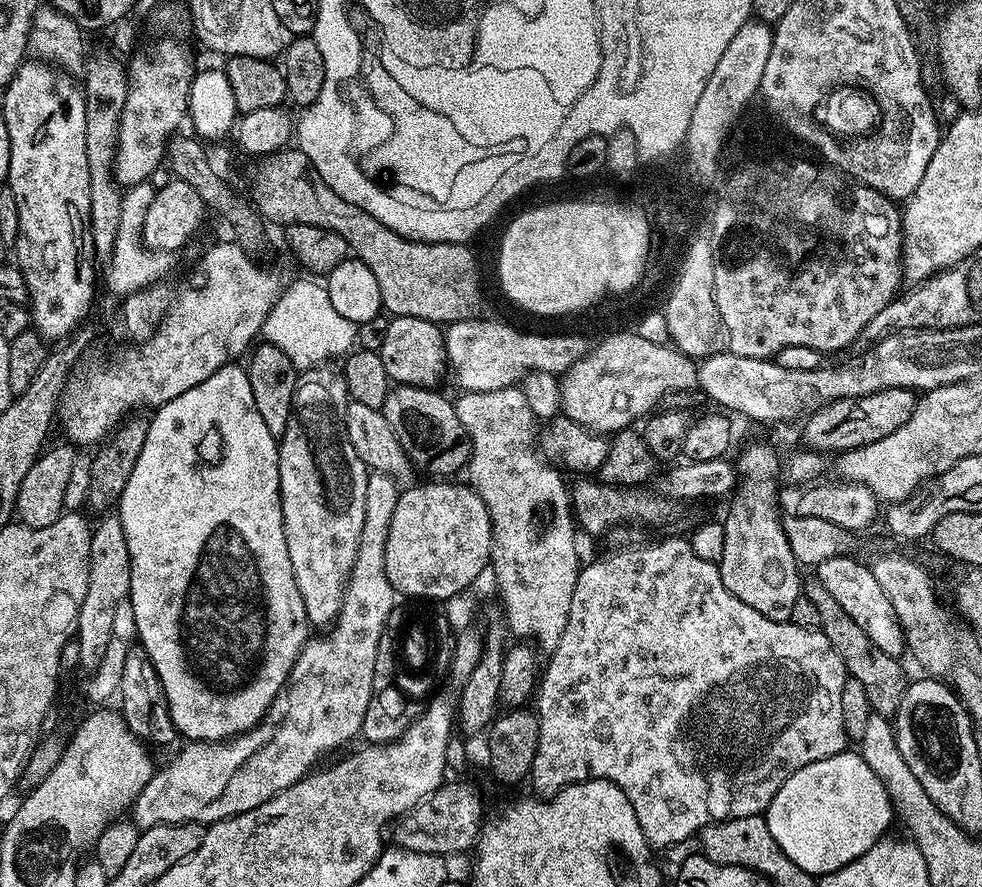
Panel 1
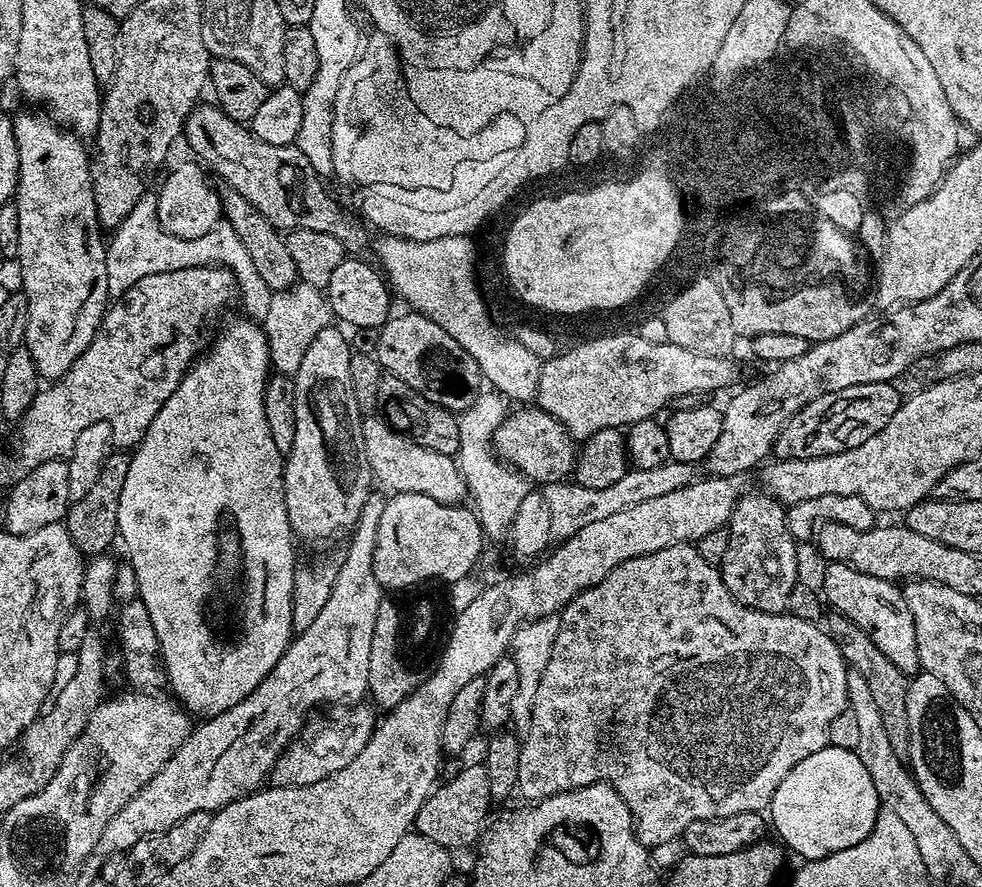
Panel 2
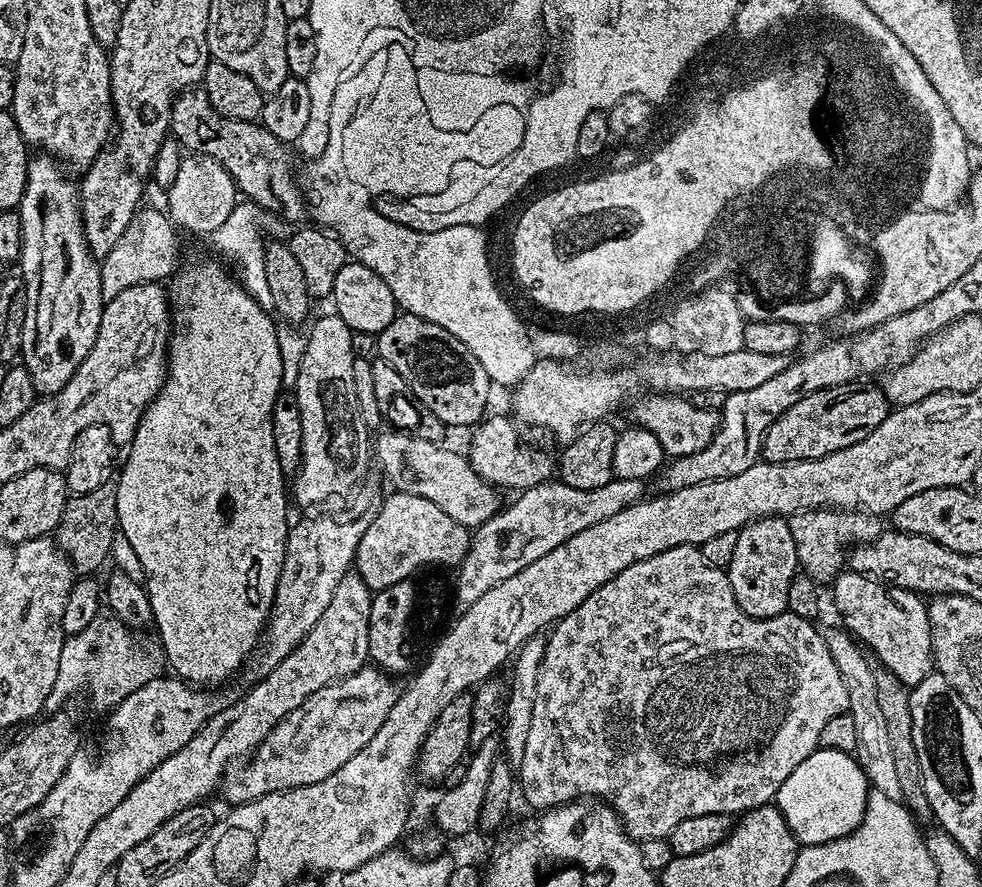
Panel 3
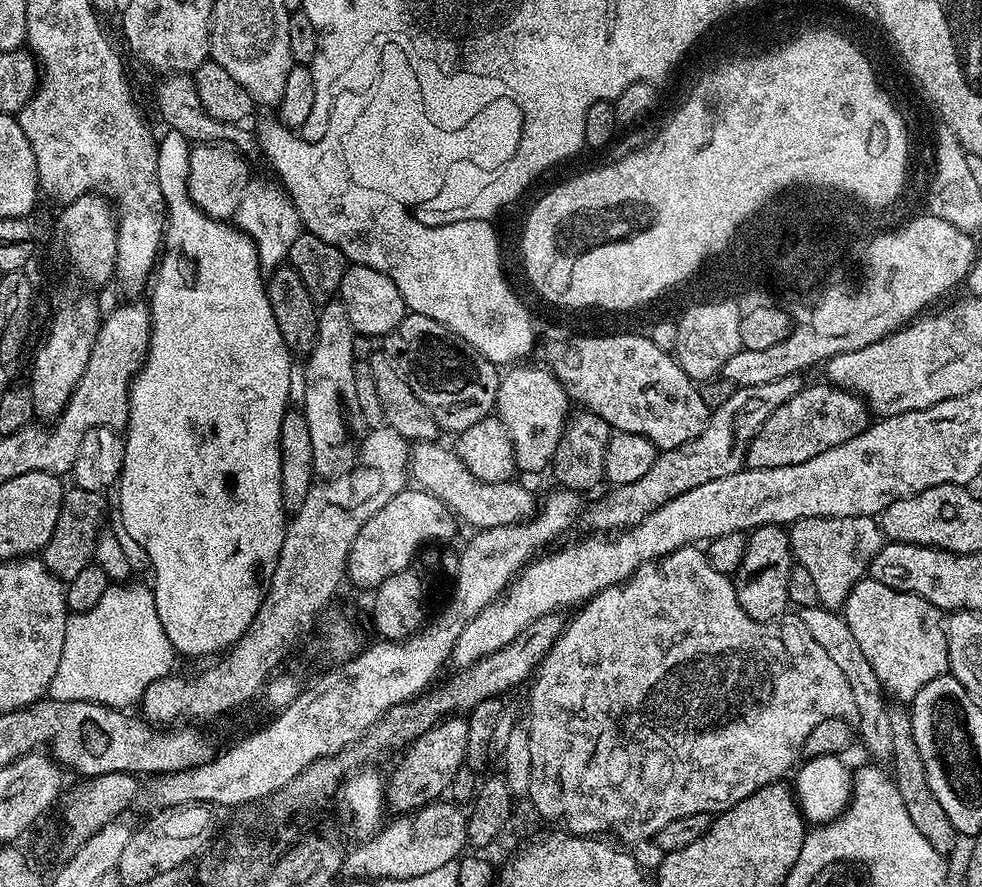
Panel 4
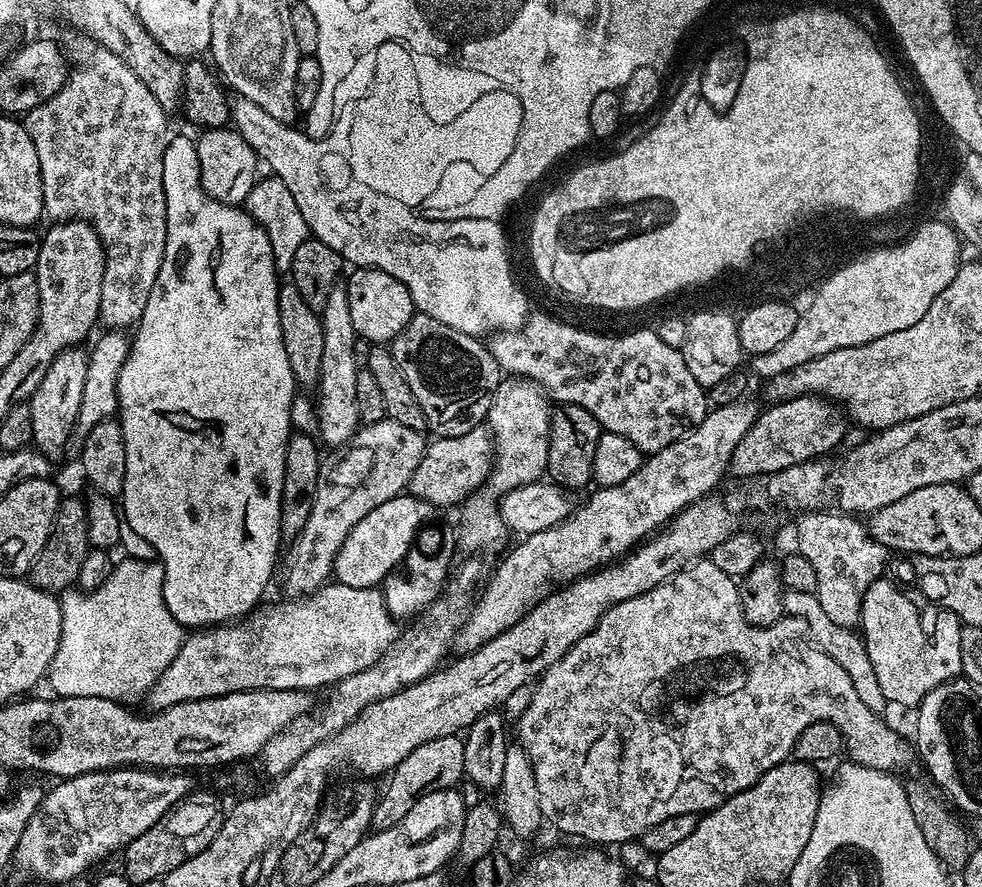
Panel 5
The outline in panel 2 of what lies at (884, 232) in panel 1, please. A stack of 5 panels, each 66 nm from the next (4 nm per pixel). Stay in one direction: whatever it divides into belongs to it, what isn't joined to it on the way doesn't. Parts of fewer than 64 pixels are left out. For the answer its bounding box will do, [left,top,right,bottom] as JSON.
[728,288,865,342]

